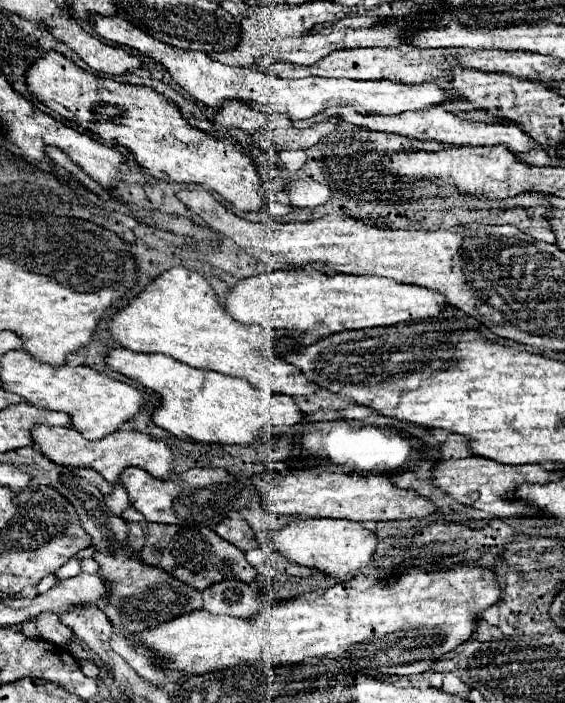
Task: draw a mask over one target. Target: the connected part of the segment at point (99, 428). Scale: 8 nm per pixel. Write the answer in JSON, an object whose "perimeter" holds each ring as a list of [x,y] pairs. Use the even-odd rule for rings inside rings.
{"perimeter":[[[15,350],[1,358],[1,386],[23,396],[33,406],[71,414],[73,428],[89,440],[101,440],[117,432],[125,422],[129,422],[149,404],[147,390],[139,390],[127,382],[109,378],[89,366],[55,368],[47,362],[31,358],[31,354],[25,350]]]}

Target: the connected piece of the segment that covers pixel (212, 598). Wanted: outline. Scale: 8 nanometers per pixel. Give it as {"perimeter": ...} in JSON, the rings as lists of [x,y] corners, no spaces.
{"perimeter":[[[237,580],[217,582],[215,586],[205,588],[203,602],[205,610],[211,614],[229,614],[237,618],[255,616],[261,606],[259,588]]]}

